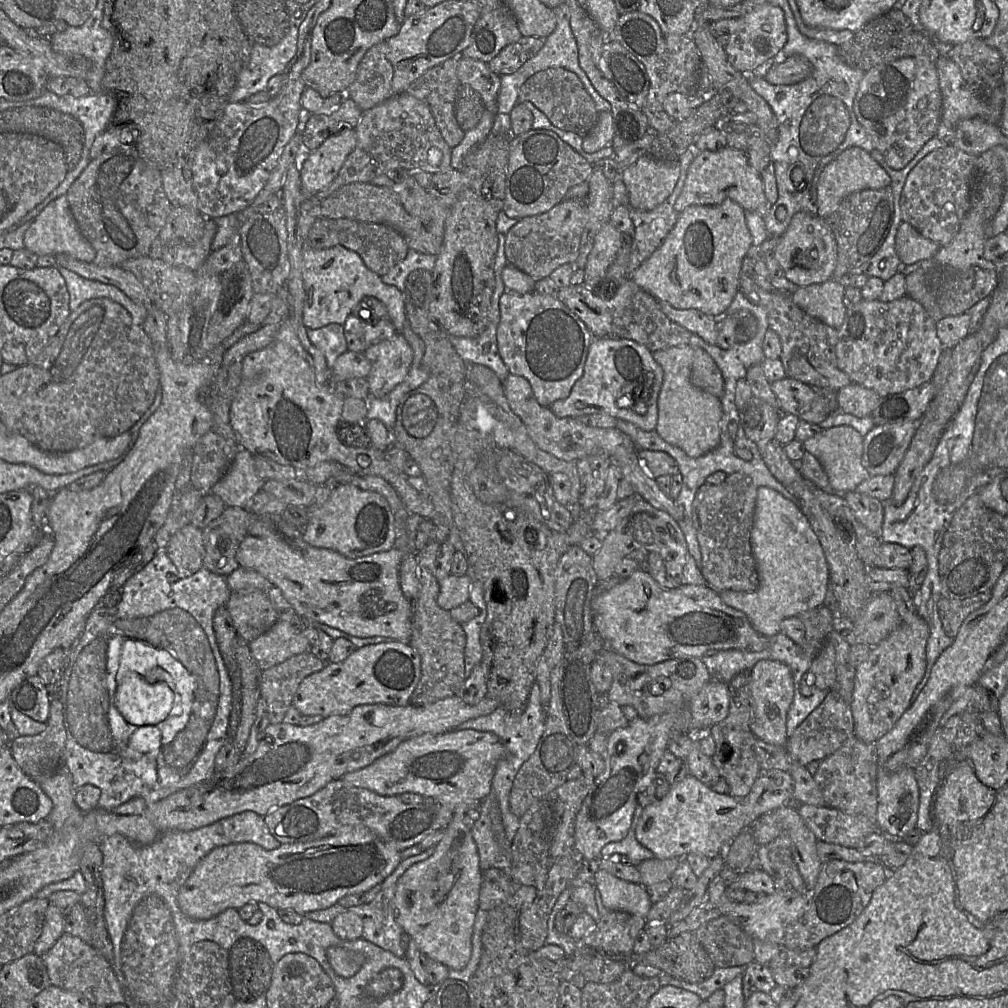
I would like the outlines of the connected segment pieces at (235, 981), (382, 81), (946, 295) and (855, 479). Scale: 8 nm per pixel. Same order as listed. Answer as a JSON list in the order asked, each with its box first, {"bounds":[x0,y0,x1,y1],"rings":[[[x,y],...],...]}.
[{"bounds":[229,938,275,1002],"rings":[[[250,938],[239,939],[229,950],[229,972],[237,1001],[254,1002],[267,993],[275,964],[266,948]]]},{"bounds":[346,42,394,111],"rings":[[[386,42],[372,46],[360,61],[356,77],[346,90],[362,111],[380,104],[392,95],[394,69],[386,55]]]},{"bounds":[906,258,999,317],"rings":[[[933,258],[920,263],[918,269],[906,276],[906,295],[922,305],[922,298],[932,294],[945,317],[966,313],[981,299],[991,296],[999,285],[999,274],[996,270],[985,270],[977,266],[958,270],[942,265]]]},{"bounds":[803,425,871,493],"rings":[[[841,425],[823,429],[805,440],[803,445],[807,452],[819,460],[828,476],[830,486],[836,493],[854,491],[861,482],[871,477],[862,464],[863,437],[850,426]]]}]

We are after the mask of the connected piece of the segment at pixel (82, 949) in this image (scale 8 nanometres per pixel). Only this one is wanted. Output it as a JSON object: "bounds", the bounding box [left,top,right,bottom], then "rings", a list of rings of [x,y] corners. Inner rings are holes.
{"bounds":[41,933,125,1005],"rings":[[[64,933],[41,958],[46,965],[51,985],[79,992],[92,1005],[125,1004],[125,997],[112,964],[79,937]]]}

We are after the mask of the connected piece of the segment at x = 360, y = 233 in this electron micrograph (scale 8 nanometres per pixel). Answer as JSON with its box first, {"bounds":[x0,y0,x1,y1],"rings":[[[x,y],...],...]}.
{"bounds":[306,218,409,276],"rings":[[[324,218],[314,221],[306,242],[314,249],[326,249],[342,245],[357,252],[364,264],[374,273],[383,276],[402,261],[408,254],[409,246],[405,237],[395,228],[384,223],[364,222],[350,218]]]}

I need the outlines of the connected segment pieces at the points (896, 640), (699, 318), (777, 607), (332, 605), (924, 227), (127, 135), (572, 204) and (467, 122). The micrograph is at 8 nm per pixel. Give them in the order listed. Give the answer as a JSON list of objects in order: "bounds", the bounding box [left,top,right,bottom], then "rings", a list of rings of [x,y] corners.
[{"bounds":[849,617,929,743],"rings":[[[917,617],[913,622],[901,623],[876,646],[871,647],[868,658],[856,667],[852,700],[849,704],[854,722],[854,735],[865,743],[875,743],[897,723],[911,705],[912,694],[926,669],[926,644],[929,637],[927,623]]]},{"bounds":[659,302,718,345],"rings":[[[659,302],[663,313],[673,322],[685,327],[710,345],[717,344],[718,318],[696,309],[676,309],[667,302]]]},{"bounds":[718,487,828,638],"rings":[[[769,487],[757,488],[750,545],[758,573],[758,587],[754,591],[724,590],[718,594],[724,604],[743,612],[752,627],[769,638],[780,632],[780,623],[785,618],[823,605],[828,589],[828,565],[819,540],[799,506]]]},{"bounds":[236,514,413,642],"rings":[[[260,514],[254,517],[246,536],[240,543],[236,560],[241,567],[260,573],[273,586],[278,587],[297,615],[359,638],[383,636],[407,642],[410,639],[413,602],[405,597],[400,587],[402,554],[396,547],[351,559],[331,549],[309,545],[303,540],[301,530],[290,526],[281,515]]]},{"bounds":[900,144,977,246],"rings":[[[947,144],[923,157],[909,172],[900,197],[902,221],[913,226],[922,236],[940,246],[948,245],[959,231],[960,224],[970,208],[971,193],[977,180],[977,155]]]},{"bounds":[90,123,139,159],"rings":[[[113,123],[101,132],[95,139],[91,150],[90,159],[96,159],[121,147],[134,147],[137,144],[139,131],[137,128],[126,123],[122,126],[114,126]]]},{"bounds":[505,199,587,282],"rings":[[[587,199],[563,200],[543,214],[520,219],[506,233],[505,255],[508,264],[528,274],[536,282],[549,277],[554,270],[564,264],[574,264],[587,221]]]},{"bounds":[455,84,485,132],"rings":[[[461,84],[458,90],[455,112],[460,127],[466,132],[480,122],[485,111],[481,95],[468,84]]]}]

